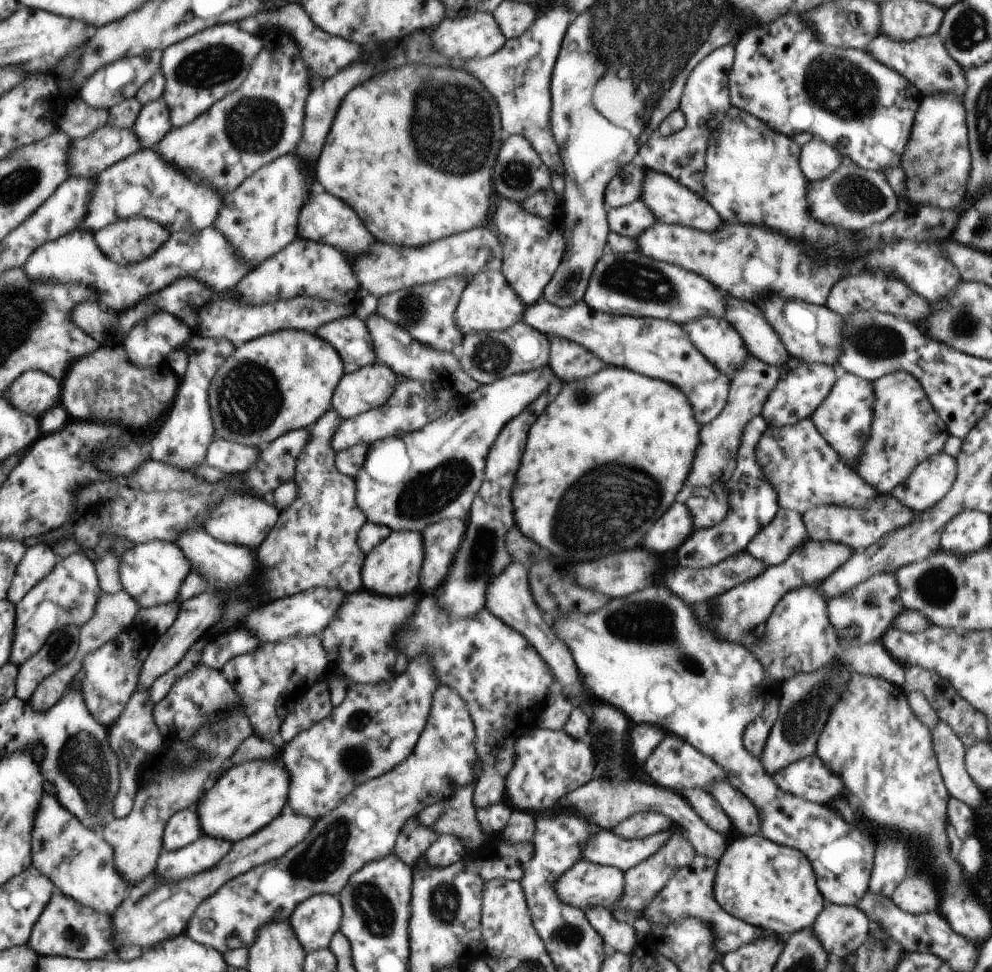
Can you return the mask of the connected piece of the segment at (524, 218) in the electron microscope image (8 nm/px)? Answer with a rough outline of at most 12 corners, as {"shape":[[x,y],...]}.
{"shape":[[501,197],[493,218],[502,274],[525,305],[565,256],[553,219]]}

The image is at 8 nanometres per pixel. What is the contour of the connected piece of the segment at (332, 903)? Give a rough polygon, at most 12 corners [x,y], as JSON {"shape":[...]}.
{"shape":[[338,896],[298,904],[288,922],[307,953],[340,930]]}

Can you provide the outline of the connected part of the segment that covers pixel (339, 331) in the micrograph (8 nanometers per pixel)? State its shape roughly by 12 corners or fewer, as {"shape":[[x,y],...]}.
{"shape":[[355,314],[315,334],[334,346],[345,373],[377,362],[372,336]]}

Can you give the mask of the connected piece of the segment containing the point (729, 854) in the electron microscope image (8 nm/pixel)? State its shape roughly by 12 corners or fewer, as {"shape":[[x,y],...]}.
{"shape":[[735,834],[717,904],[781,941],[825,908],[798,850]]}

